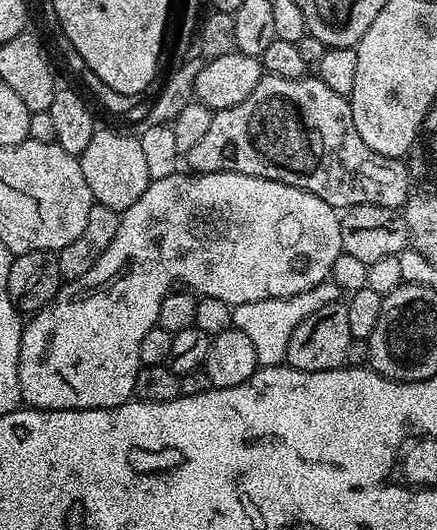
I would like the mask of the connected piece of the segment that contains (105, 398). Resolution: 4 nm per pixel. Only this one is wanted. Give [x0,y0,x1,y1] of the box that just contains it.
[18,171,343,411]

